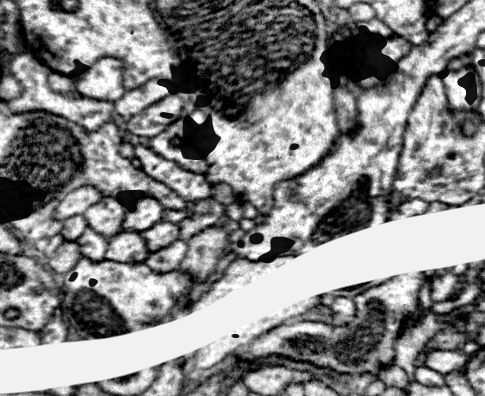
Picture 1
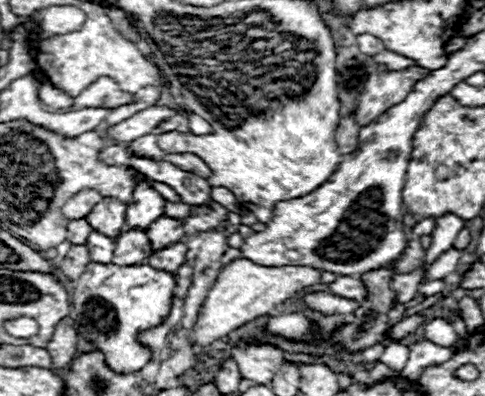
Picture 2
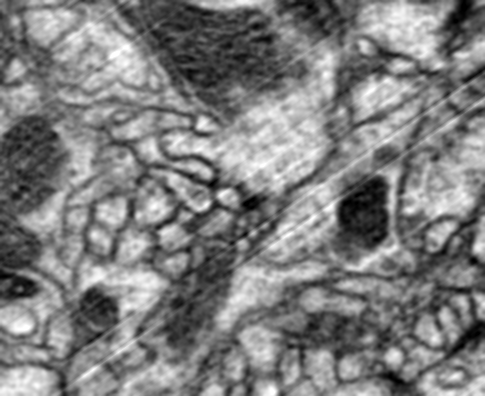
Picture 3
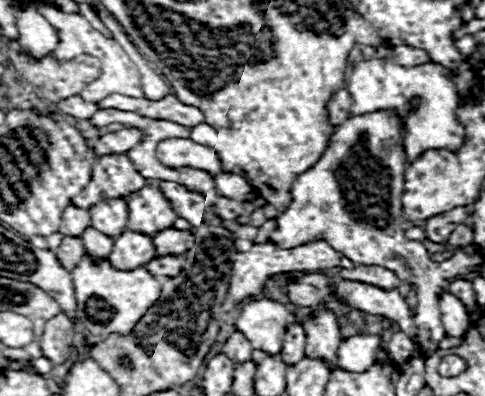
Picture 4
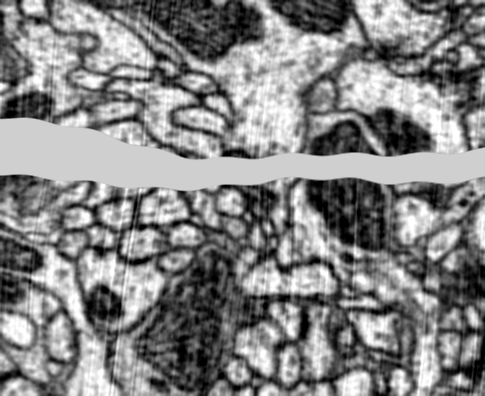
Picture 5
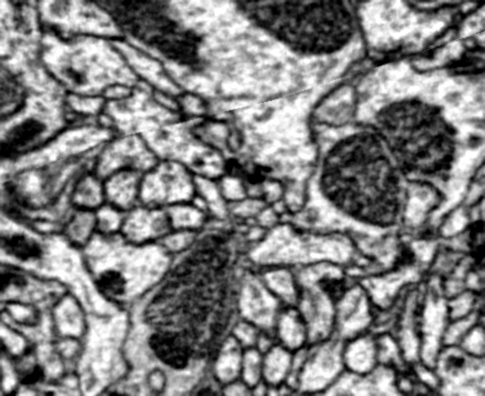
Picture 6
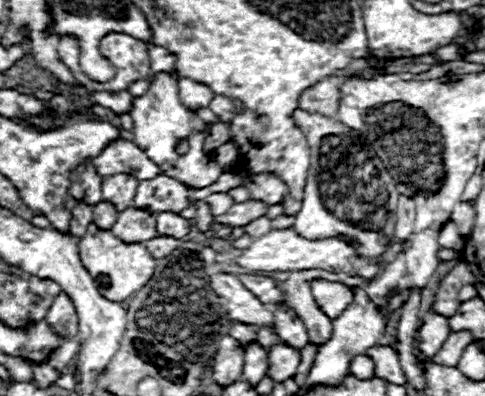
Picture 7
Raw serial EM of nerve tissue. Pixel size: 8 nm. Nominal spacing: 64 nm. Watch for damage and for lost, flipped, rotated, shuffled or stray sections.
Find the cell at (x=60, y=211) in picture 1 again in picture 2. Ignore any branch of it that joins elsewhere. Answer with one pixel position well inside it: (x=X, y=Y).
(x=80, y=206)

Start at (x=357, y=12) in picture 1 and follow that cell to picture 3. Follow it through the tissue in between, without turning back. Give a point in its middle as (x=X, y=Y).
(x=370, y=50)

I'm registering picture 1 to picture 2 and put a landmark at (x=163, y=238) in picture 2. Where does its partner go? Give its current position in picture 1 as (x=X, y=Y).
(x=161, y=237)

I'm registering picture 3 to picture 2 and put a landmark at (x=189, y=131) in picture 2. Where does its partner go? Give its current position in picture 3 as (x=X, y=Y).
(x=192, y=132)

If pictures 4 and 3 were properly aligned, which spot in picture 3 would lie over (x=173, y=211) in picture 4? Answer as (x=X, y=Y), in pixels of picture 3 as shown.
(x=176, y=201)

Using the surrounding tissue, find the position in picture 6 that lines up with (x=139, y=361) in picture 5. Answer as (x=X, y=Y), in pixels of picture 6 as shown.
(x=149, y=333)

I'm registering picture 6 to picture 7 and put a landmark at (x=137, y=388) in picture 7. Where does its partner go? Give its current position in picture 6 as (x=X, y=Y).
(x=146, y=378)

